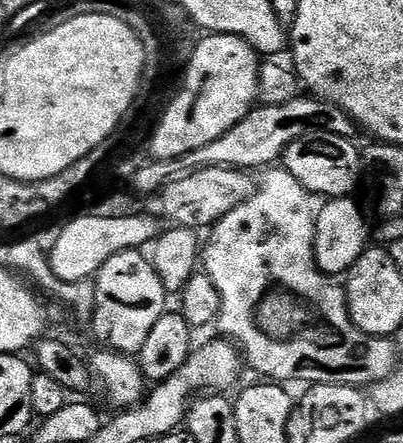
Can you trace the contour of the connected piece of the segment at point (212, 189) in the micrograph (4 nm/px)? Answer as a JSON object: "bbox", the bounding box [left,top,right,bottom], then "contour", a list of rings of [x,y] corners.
{"bbox":[146,167,253,230],"contour":[[[205,167],[192,173],[186,173],[176,181],[171,181],[164,189],[160,189],[146,202],[146,212],[158,217],[160,222],[170,223],[181,229],[206,230],[215,225],[233,207],[245,203],[253,192],[253,181],[242,169],[226,169],[225,167]]]}

